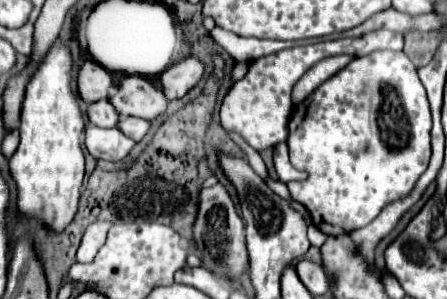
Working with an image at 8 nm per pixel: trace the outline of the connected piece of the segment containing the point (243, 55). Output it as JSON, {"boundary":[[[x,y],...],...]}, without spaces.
{"boundary":[[[215,27],[211,31],[211,35],[229,55],[235,57],[235,61],[255,61],[257,57],[303,43],[303,41],[265,41],[265,39],[241,37],[241,35],[233,35],[231,31],[225,31],[221,27]]]}

